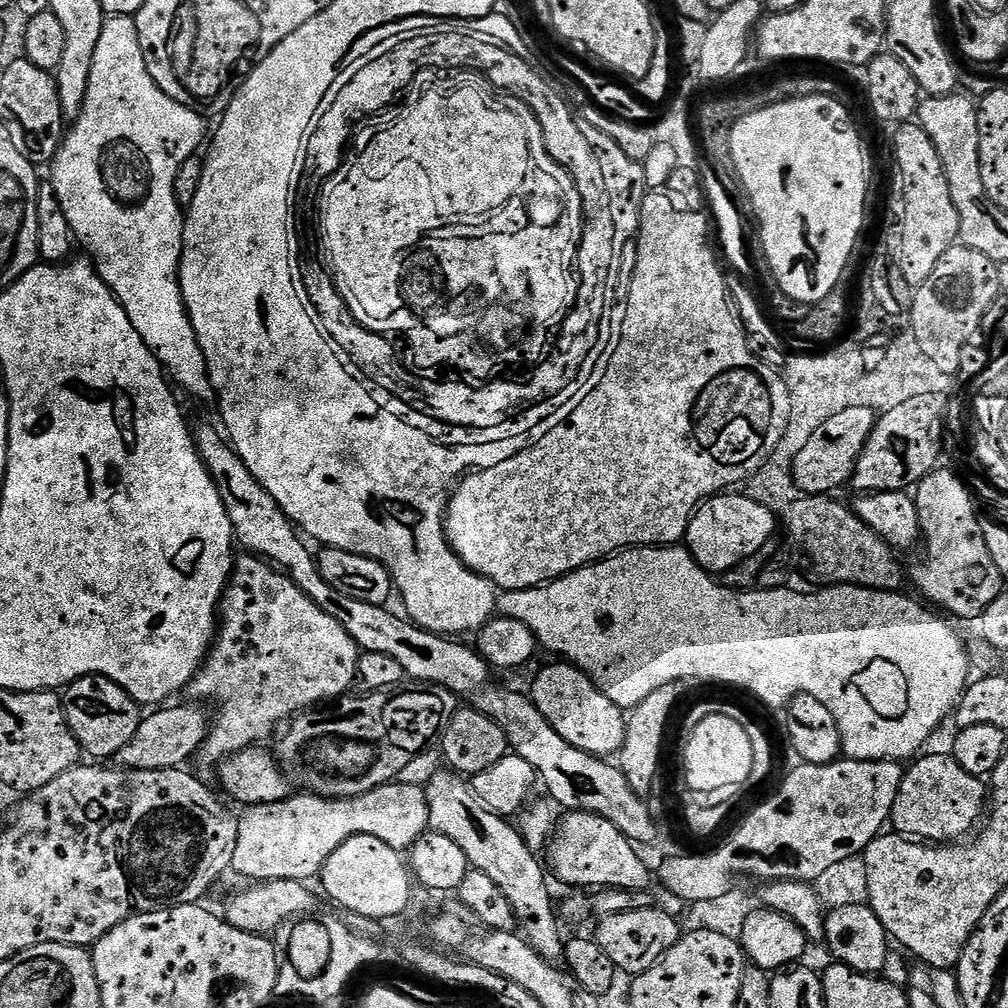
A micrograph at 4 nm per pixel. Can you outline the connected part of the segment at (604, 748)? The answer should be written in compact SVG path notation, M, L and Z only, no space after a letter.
M552 662L549 668L544 668L536 676L532 684L530 699L536 709L578 750L586 750L592 756L612 758L623 747L628 734L625 709L614 706L598 686L578 668L573 668L567 662Z

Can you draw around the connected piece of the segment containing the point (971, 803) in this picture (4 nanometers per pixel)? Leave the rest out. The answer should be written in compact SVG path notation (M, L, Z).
M950 754L923 756L911 765L913 768L905 771L898 798L892 807L891 827L896 827L893 829L899 835L920 842L959 841L969 835L967 832L972 827L975 829L981 823L980 803L986 800L985 781L974 774L966 774Z

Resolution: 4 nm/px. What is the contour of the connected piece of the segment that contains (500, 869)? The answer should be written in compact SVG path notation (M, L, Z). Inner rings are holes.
M443 771L434 773L426 783L429 829L455 842L462 849L462 854L466 854L469 865L482 870L482 874L489 876L494 886L506 894L506 902L510 902L514 910L519 931L528 945L538 950L543 960L563 961L566 936L560 933L560 924L556 921L556 908L552 905L545 865L542 862L540 865L537 853L524 841L519 827L486 807L461 773Z

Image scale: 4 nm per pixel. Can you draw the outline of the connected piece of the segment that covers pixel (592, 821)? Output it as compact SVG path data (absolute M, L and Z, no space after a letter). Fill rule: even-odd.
M569 811L565 816L568 817L557 823L546 849L553 877L556 875L564 884L591 890L644 890L651 880L653 883L653 873L648 873L643 858L636 853L637 845L627 840L614 822L606 822L606 818L593 812Z

